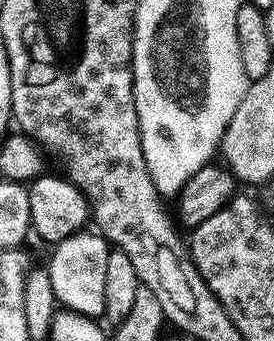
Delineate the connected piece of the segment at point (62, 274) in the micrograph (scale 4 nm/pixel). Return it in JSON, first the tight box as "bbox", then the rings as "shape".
{"bbox":[48,232,110,318],"shape":[[[91,232],[92,234],[86,234],[84,233],[77,233],[71,235],[71,237],[65,239],[62,242],[55,243],[54,250],[56,252],[53,254],[50,264],[48,263],[48,274],[50,276],[50,281],[52,283],[52,290],[57,298],[57,301],[68,310],[72,310],[76,313],[80,313],[81,315],[90,316],[93,318],[101,317],[105,310],[105,290],[106,290],[106,260],[108,259],[108,251],[110,249],[110,244],[107,239],[104,239],[101,235],[98,235],[97,233]]]}

